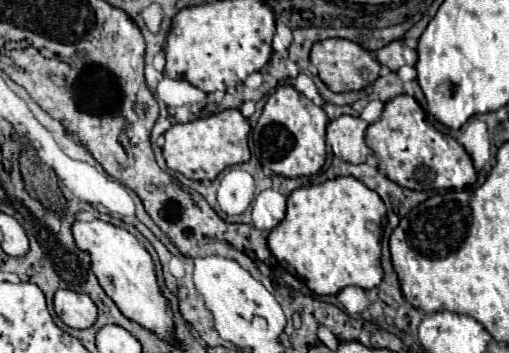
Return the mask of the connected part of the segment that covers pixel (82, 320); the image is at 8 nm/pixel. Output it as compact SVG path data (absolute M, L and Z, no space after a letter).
M60 289L54 295L54 309L58 317L72 329L90 329L98 319L98 307L82 293Z

